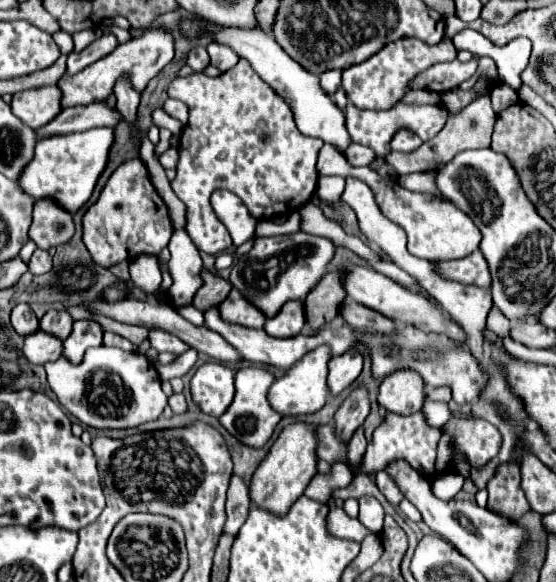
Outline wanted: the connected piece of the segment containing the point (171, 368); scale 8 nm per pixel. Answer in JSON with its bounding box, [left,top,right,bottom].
[156,348,198,382]

